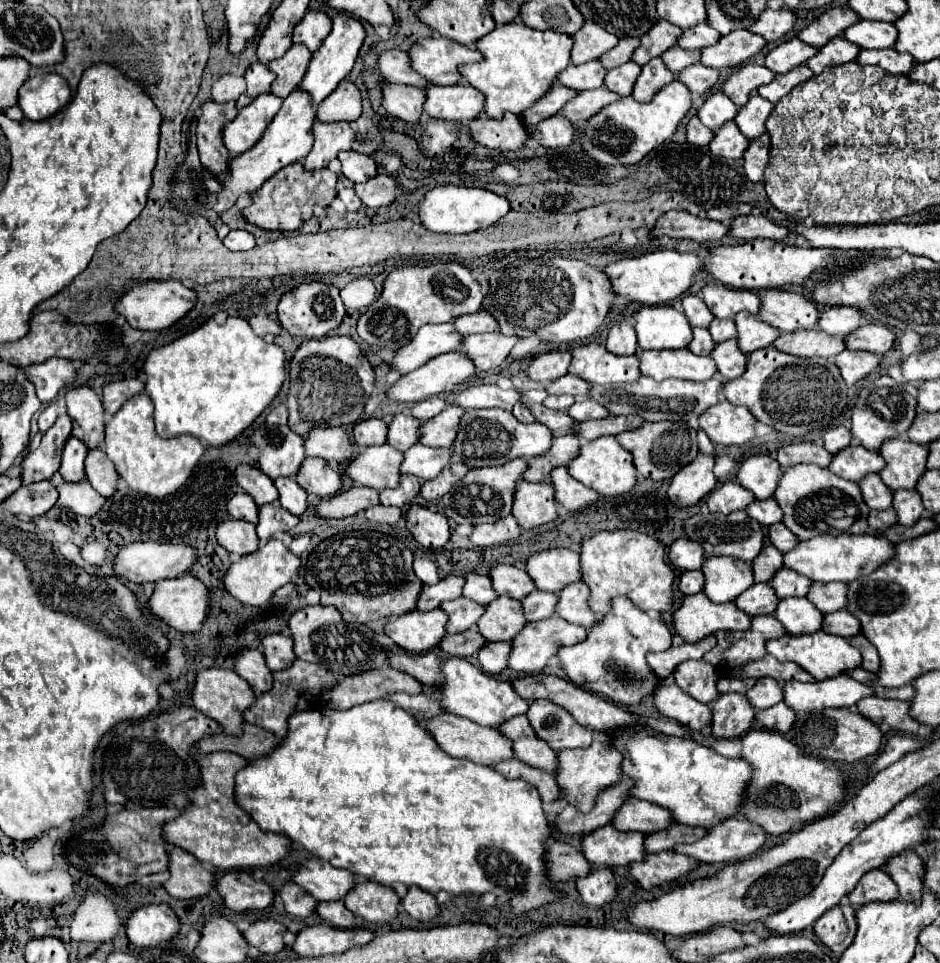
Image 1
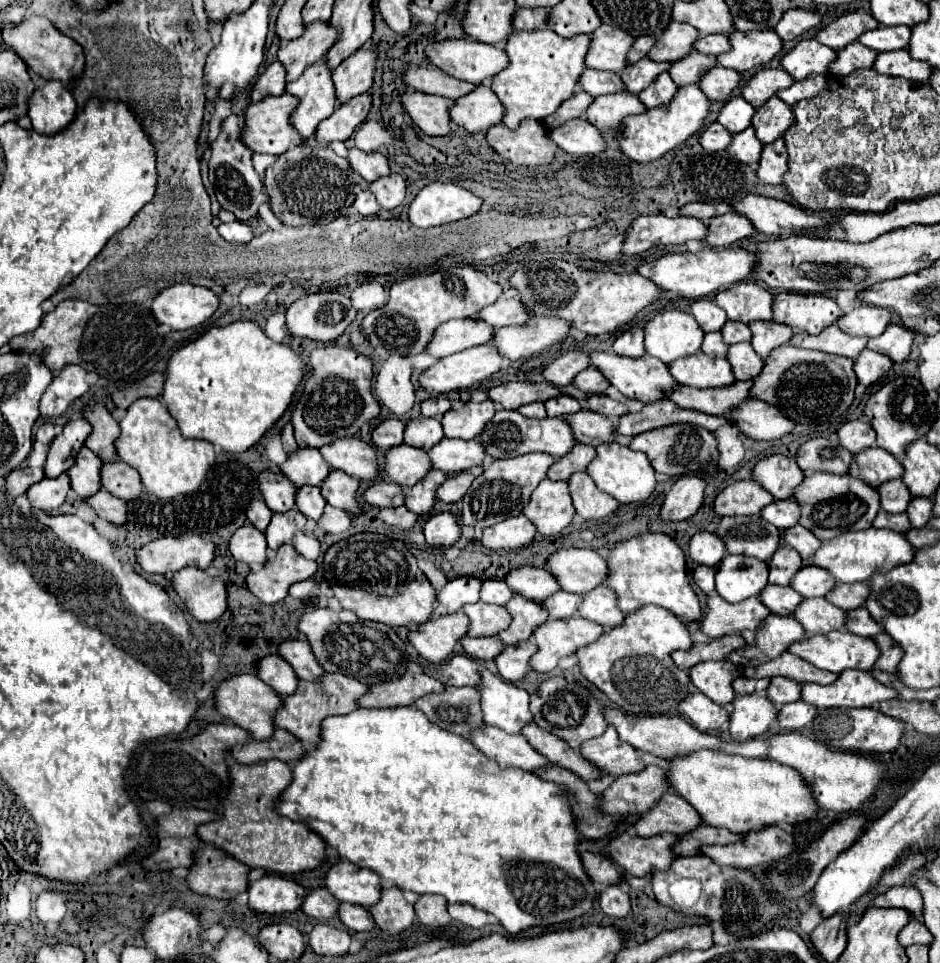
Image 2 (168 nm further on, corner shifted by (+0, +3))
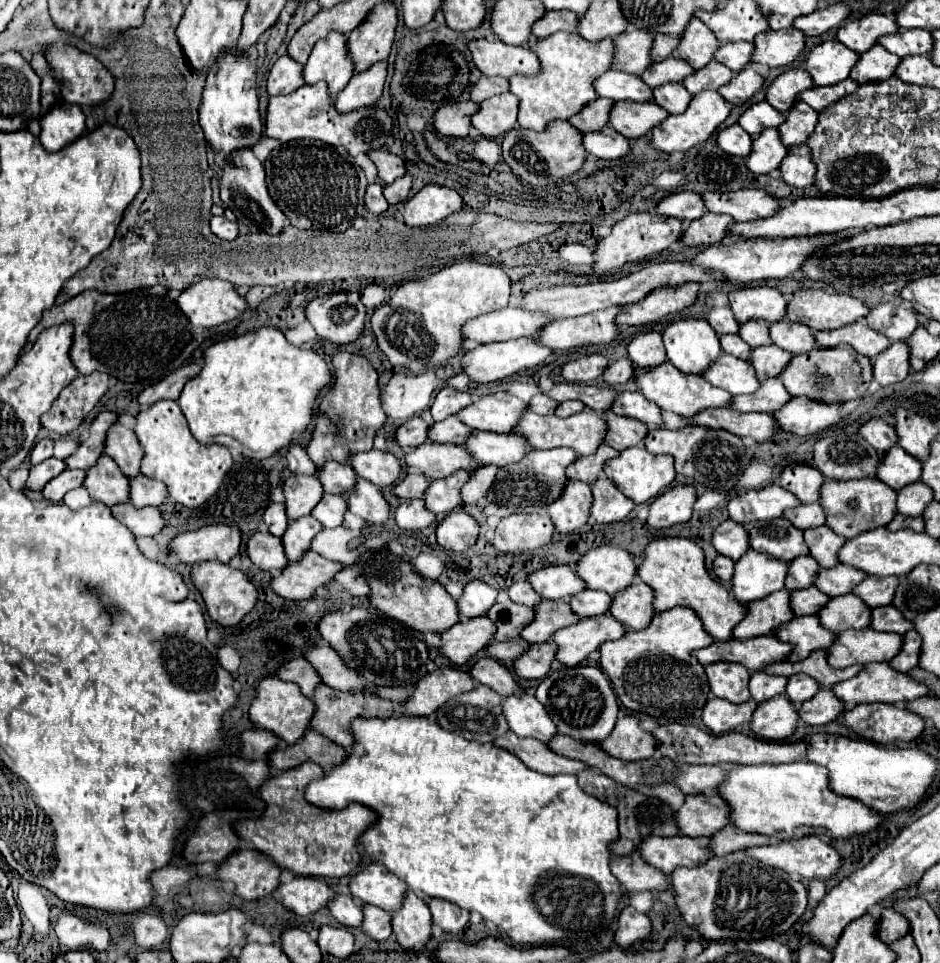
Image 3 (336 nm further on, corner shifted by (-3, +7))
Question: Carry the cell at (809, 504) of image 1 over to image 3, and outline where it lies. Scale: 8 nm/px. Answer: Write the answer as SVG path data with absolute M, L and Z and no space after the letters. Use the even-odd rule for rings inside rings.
M862 478L846 482L826 480L826 484L822 486L820 504L826 508L826 526L850 540L860 532L886 526L896 516L896 490L892 490L878 478Z

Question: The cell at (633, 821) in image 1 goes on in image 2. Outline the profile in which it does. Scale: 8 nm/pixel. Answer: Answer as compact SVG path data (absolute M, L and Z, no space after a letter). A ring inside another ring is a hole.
M665 792L661 800L633 824L633 828L639 836L655 836L665 832L683 836L699 824L699 814L681 796L675 792Z

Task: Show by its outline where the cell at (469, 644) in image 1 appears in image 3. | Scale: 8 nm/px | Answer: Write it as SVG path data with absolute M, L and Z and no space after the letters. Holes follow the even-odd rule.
M518 638L518 640L510 640L510 642L494 642L494 644L490 644L488 646L488 654L492 658L496 658L496 660L502 660L502 662L512 664L528 648L530 648L530 642Z

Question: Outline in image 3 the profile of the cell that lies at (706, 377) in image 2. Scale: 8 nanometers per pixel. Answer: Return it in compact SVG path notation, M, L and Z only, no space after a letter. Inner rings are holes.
M722 354L718 364L712 364L702 378L718 388L728 390L730 394L752 394L760 388L754 366L748 360L738 360L730 354Z

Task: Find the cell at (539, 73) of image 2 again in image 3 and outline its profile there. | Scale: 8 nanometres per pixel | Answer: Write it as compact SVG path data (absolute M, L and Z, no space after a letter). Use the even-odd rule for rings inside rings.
M556 32L544 40L538 40L532 50L542 62L542 72L538 76L512 76L510 92L520 98L518 124L536 132L546 130L546 124L554 120L568 120L578 114L586 104L598 98L594 90L594 80L612 68L614 40L606 38L598 44L584 40L580 34Z

